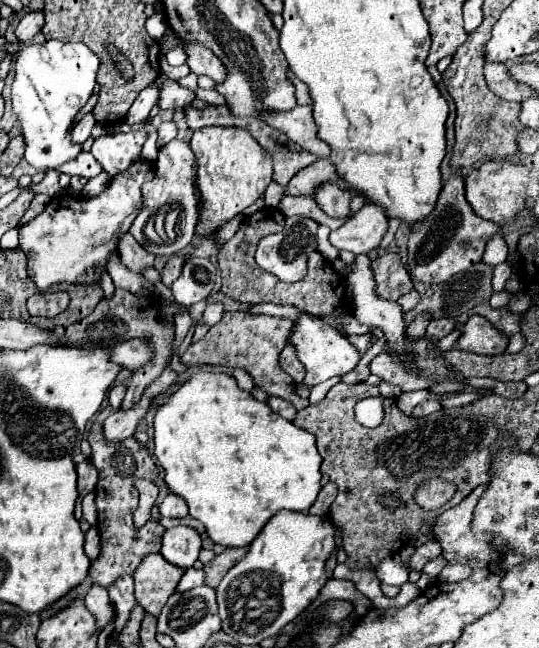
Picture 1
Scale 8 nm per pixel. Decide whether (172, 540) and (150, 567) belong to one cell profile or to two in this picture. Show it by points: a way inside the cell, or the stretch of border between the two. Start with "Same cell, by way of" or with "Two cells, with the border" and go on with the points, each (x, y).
Two cells, with the border (160, 553), (167, 562), (182, 568), (184, 571)

